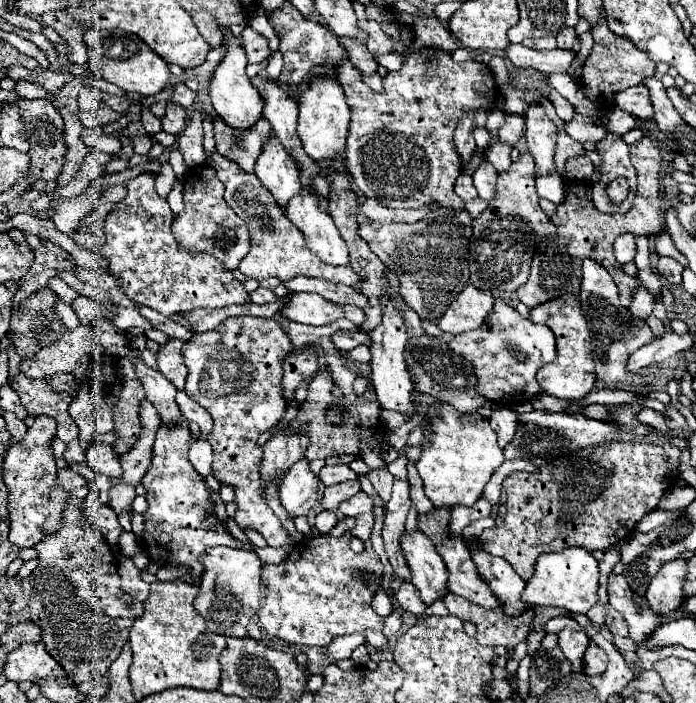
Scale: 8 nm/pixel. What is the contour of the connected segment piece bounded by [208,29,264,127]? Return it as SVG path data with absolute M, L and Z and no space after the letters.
M224 29L224 45L226 45L226 55L222 57L222 61L218 63L218 67L214 69L214 75L210 77L210 99L212 105L216 109L216 113L232 127L252 127L260 115L262 115L262 107L264 101L260 97L260 93L252 87L248 75L246 75L246 55L244 49L240 45L240 41L232 35L230 29Z

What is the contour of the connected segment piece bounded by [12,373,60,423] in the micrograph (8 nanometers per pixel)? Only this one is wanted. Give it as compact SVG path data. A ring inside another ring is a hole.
M20 373L12 389L20 395L30 415L48 415L60 423L60 393L54 393L42 379L30 379Z

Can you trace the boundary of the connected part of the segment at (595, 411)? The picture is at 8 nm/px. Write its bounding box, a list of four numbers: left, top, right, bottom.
[582,405,608,419]

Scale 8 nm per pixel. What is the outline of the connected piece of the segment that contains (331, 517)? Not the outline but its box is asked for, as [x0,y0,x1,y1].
[314,511,338,533]

